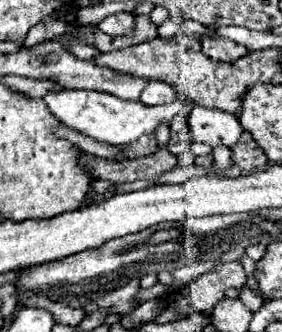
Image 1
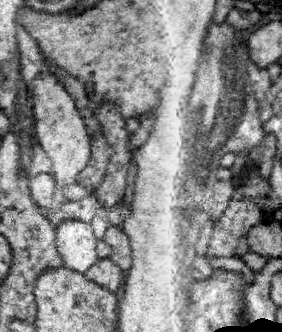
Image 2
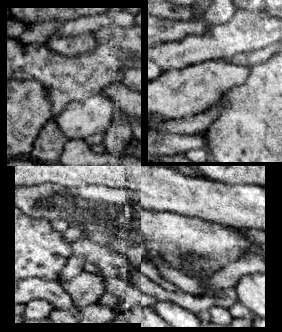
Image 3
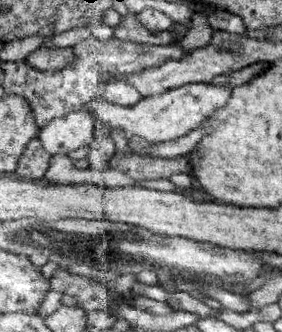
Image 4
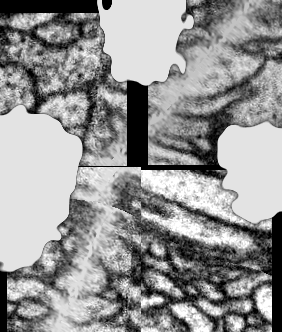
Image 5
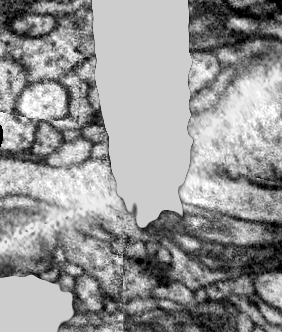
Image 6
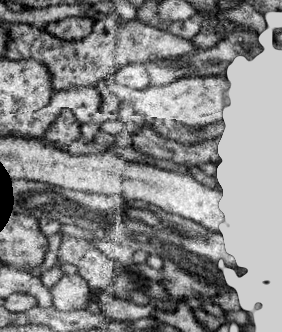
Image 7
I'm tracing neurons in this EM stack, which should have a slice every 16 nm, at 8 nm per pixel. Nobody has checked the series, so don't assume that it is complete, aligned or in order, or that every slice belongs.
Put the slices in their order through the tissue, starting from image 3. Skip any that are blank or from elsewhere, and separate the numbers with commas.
3, 4, 5, 1, 7, 2, 6

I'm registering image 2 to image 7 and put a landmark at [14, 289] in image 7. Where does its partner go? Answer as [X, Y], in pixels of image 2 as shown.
[268, 297]

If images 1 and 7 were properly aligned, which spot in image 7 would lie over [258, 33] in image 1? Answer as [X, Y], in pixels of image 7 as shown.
[35, 10]

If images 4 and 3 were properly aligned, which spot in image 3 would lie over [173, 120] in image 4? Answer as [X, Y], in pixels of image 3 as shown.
[192, 96]

